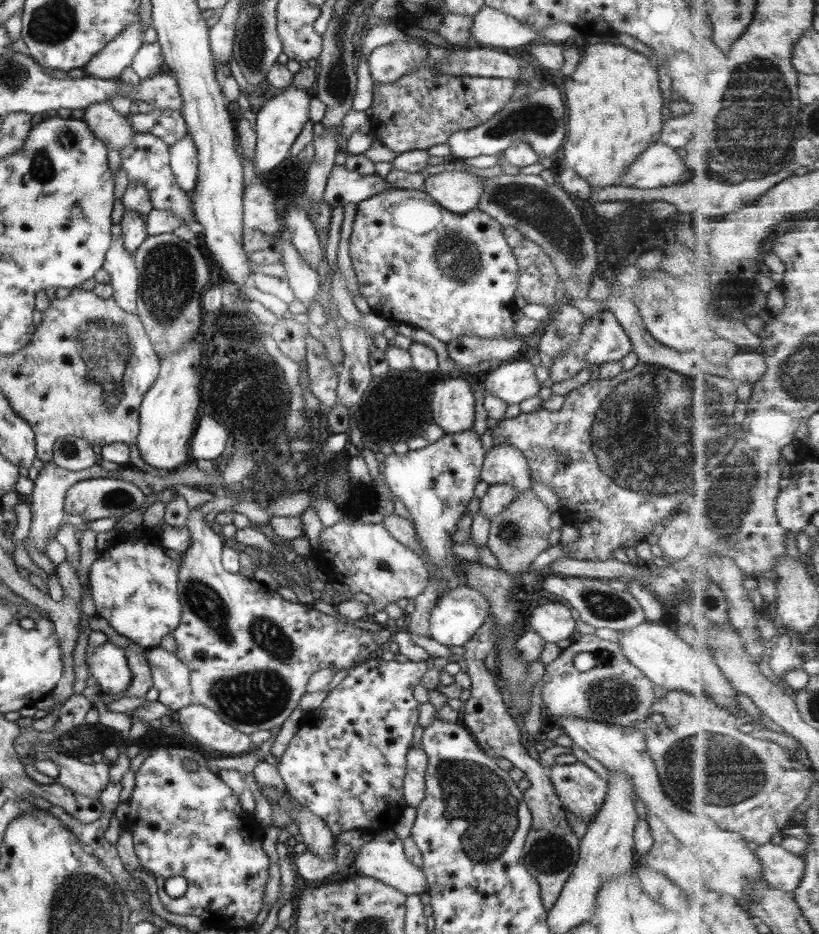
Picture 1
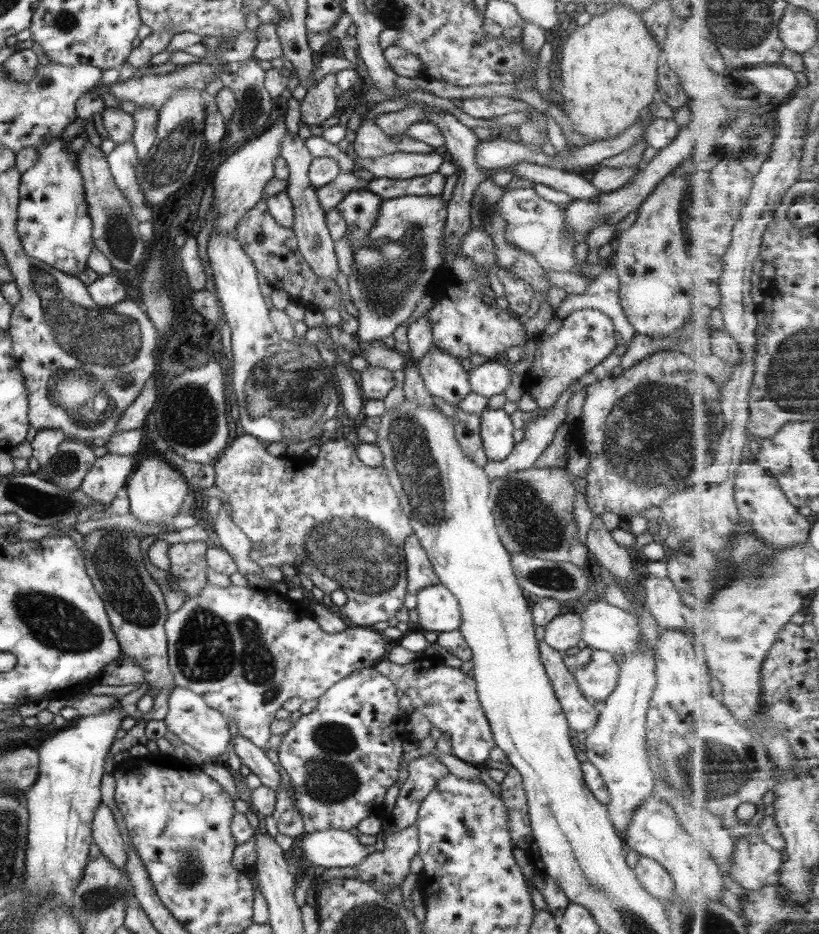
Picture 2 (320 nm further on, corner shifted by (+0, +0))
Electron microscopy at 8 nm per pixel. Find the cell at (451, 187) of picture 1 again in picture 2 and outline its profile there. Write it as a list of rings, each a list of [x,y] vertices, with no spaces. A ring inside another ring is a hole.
[[[400,196],[382,200],[375,220],[353,253],[347,294],[357,310],[356,335],[361,343],[389,336],[411,316],[417,300],[430,292],[430,284],[441,267],[442,228],[446,205],[440,196]]]

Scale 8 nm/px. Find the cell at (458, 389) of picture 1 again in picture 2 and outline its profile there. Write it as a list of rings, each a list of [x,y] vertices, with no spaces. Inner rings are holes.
[[[431,348],[415,365],[430,396],[456,406],[456,402],[470,391],[468,373],[461,360],[448,352]]]

